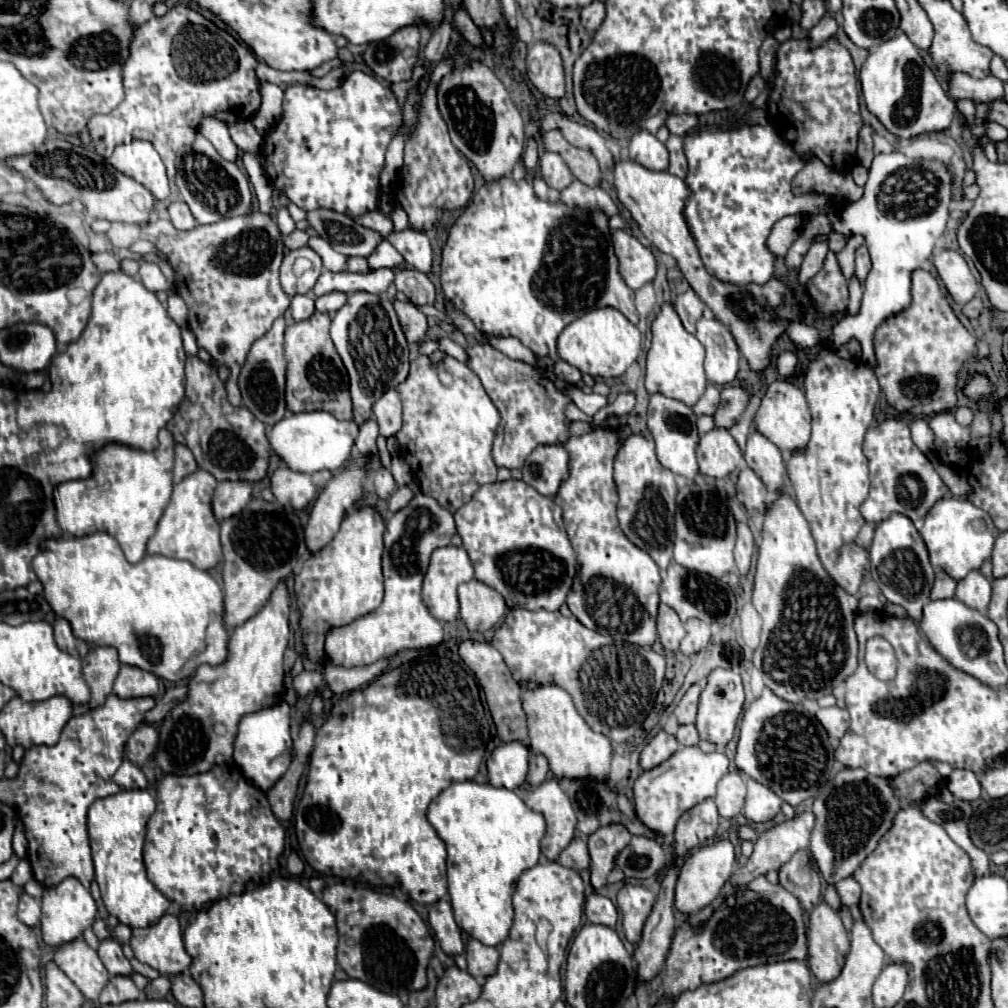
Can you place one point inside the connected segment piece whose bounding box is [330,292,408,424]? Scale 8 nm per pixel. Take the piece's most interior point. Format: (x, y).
(361, 332)

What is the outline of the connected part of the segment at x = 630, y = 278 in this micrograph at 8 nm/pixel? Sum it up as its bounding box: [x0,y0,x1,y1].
[612,230,656,290]

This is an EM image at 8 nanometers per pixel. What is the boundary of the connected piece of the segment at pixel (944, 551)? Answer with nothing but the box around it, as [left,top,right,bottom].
[920,498,996,580]

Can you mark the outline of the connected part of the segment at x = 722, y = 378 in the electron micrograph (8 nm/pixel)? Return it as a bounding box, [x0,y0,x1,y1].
[696,316,740,384]

